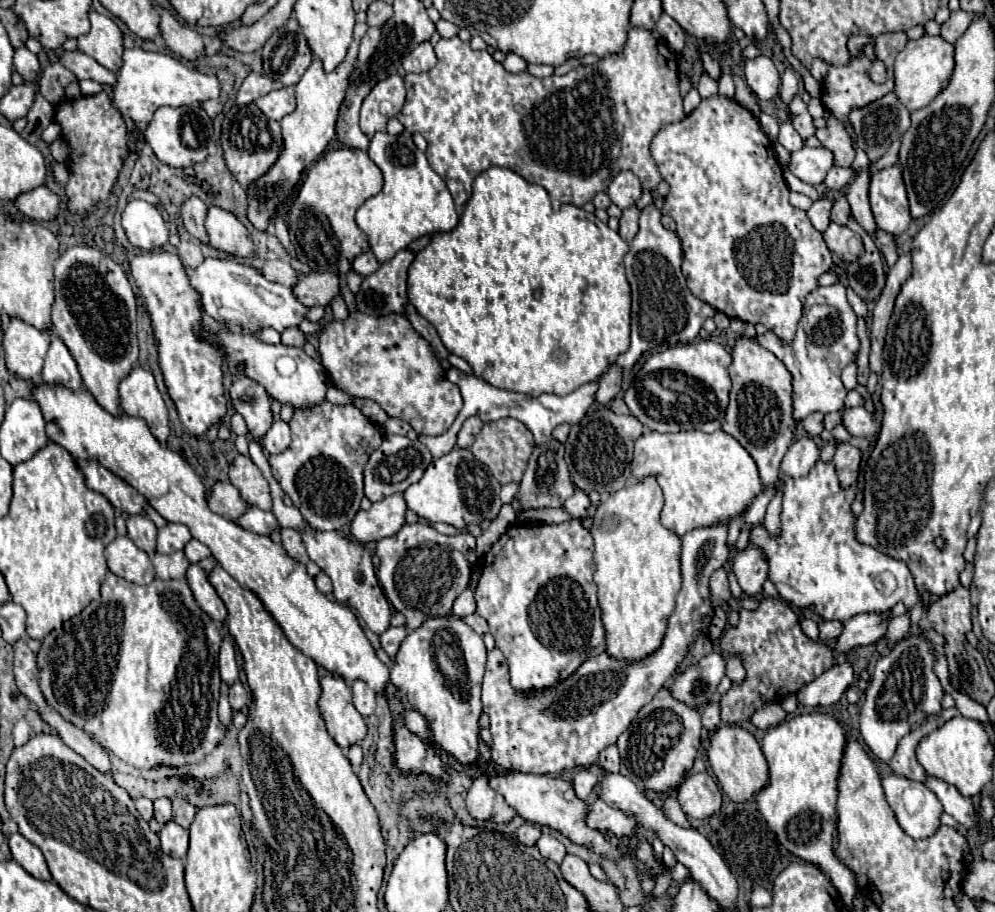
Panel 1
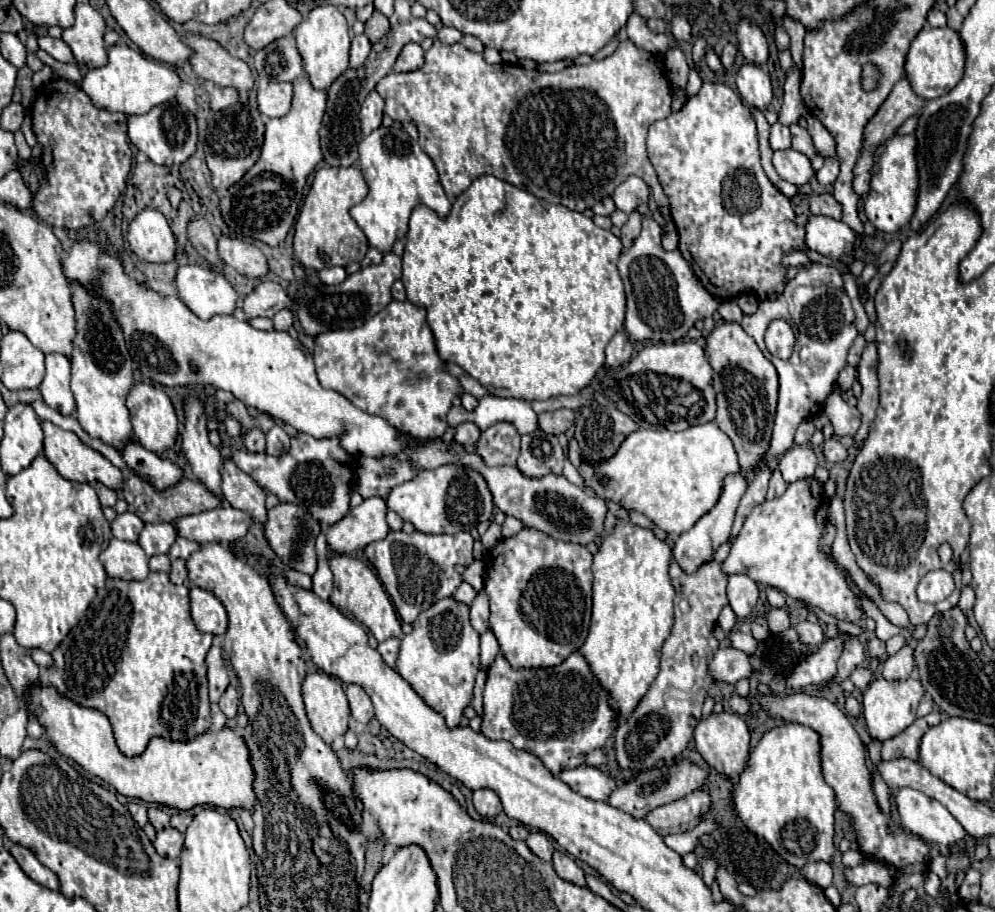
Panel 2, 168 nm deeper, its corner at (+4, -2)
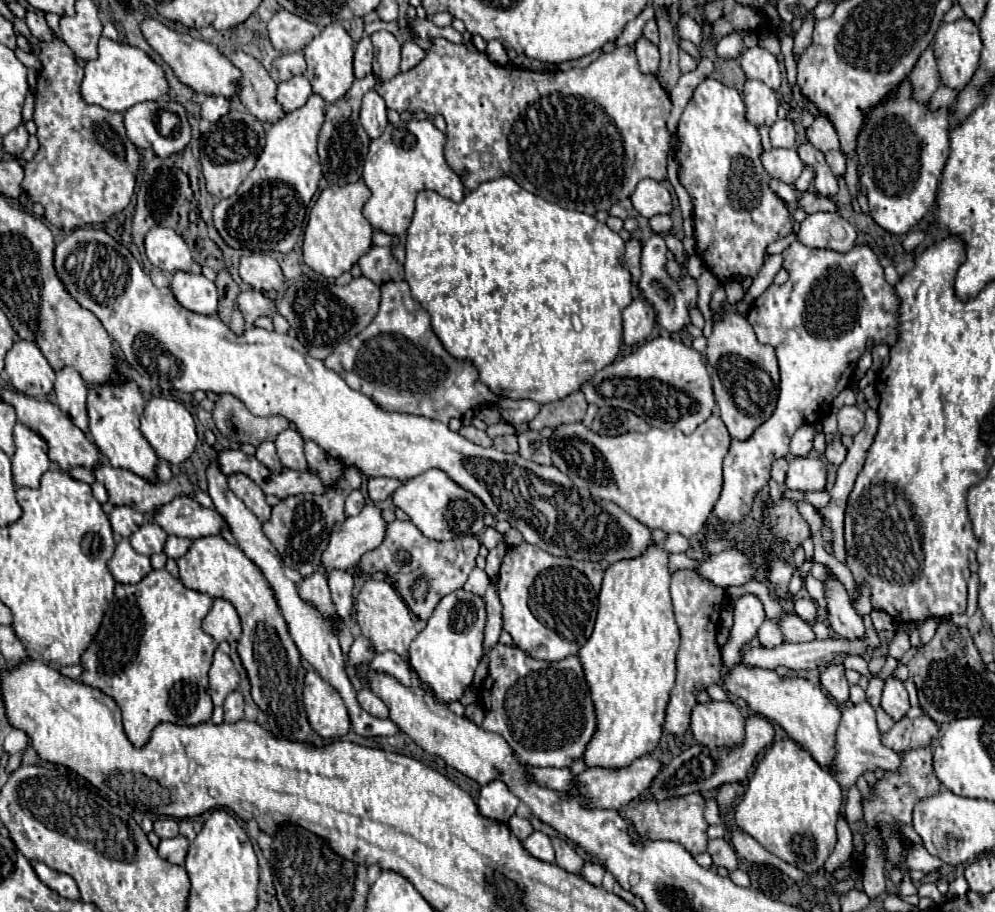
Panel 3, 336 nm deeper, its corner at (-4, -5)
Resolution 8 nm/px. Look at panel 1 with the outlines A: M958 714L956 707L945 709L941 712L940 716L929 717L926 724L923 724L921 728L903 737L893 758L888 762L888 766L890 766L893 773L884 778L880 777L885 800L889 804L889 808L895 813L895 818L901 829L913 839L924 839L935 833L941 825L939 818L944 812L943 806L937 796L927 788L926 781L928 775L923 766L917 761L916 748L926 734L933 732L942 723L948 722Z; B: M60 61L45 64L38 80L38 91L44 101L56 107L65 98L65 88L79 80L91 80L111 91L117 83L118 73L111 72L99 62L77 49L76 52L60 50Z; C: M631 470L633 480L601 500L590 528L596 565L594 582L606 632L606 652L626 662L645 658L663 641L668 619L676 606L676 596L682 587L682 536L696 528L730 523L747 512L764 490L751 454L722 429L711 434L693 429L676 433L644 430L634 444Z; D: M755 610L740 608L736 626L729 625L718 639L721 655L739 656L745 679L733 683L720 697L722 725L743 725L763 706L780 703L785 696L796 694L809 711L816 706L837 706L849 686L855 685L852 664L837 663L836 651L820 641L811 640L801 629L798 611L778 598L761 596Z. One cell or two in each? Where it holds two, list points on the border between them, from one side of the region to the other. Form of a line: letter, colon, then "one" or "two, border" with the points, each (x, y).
A: two, border (893, 773), (909, 778), (925, 783)
B: two, border (60, 60), (69, 70), (78, 80)
C: two, border (633, 480), (638, 480), (650, 474), (655, 478), (663, 496), (659, 521), (681, 538)
D: two, border (837, 663), (834, 663), (803, 685), (795, 693)

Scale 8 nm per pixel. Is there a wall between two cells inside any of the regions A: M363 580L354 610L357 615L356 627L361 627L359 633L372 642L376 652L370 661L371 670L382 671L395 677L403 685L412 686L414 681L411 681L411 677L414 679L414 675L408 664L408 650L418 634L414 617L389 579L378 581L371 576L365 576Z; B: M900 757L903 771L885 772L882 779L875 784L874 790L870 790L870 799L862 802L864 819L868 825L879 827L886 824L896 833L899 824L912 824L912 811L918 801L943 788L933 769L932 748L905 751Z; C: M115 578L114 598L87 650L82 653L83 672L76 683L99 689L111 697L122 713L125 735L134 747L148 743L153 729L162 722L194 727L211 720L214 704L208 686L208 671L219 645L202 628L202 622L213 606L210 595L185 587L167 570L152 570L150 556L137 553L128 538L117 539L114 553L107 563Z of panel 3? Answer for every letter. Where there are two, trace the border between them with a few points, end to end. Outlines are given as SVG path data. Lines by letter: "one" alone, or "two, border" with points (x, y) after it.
A: two, border (376, 652), (388, 649), (394, 650), (407, 662)
B: one
C: two, border (152, 570), (136, 582), (116, 583)

